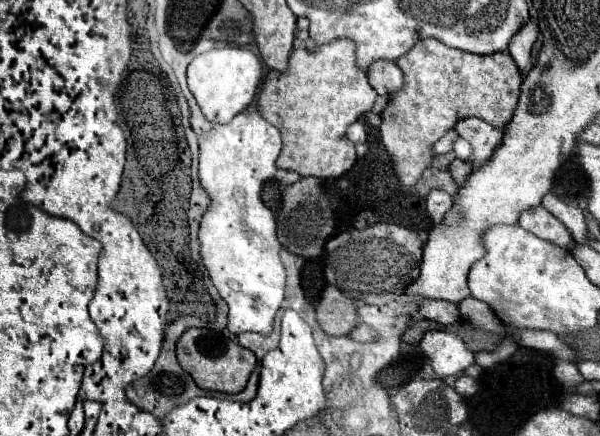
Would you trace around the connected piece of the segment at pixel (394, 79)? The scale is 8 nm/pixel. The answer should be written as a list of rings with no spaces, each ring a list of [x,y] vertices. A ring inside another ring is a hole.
[[[375,61],[367,71],[371,87],[385,99],[403,89],[403,71],[393,61]]]

